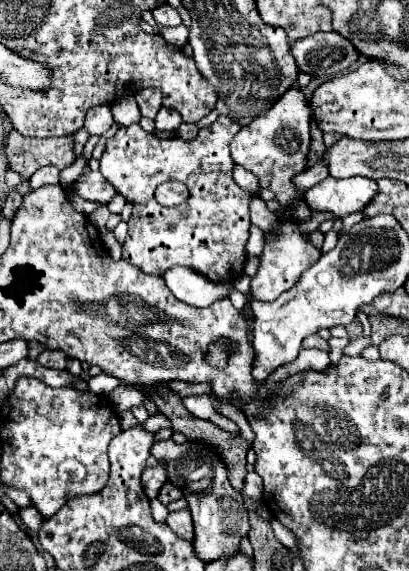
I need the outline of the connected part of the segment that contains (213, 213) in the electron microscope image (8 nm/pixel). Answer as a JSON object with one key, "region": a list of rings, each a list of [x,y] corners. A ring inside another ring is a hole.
{"region":[[[219,116],[217,122],[213,122],[209,128],[199,130],[197,138],[193,140],[181,140],[177,136],[169,140],[161,140],[149,132],[145,132],[139,124],[119,128],[113,138],[105,142],[105,150],[101,156],[101,174],[105,176],[107,182],[113,184],[113,188],[123,194],[127,202],[133,204],[133,212],[129,218],[129,234],[123,244],[123,258],[133,264],[135,268],[155,274],[161,272],[161,268],[171,268],[171,266],[187,266],[203,274],[205,278],[211,278],[213,282],[231,282],[237,280],[244,273],[245,244],[249,238],[249,200],[255,198],[253,192],[243,190],[241,186],[235,184],[231,172],[233,172],[233,158],[229,154],[229,142],[231,138],[241,130],[241,126],[225,116]],[[167,180],[181,180],[187,184],[191,196],[185,204],[175,206],[175,208],[165,208],[161,206],[153,192],[161,182]]]}

